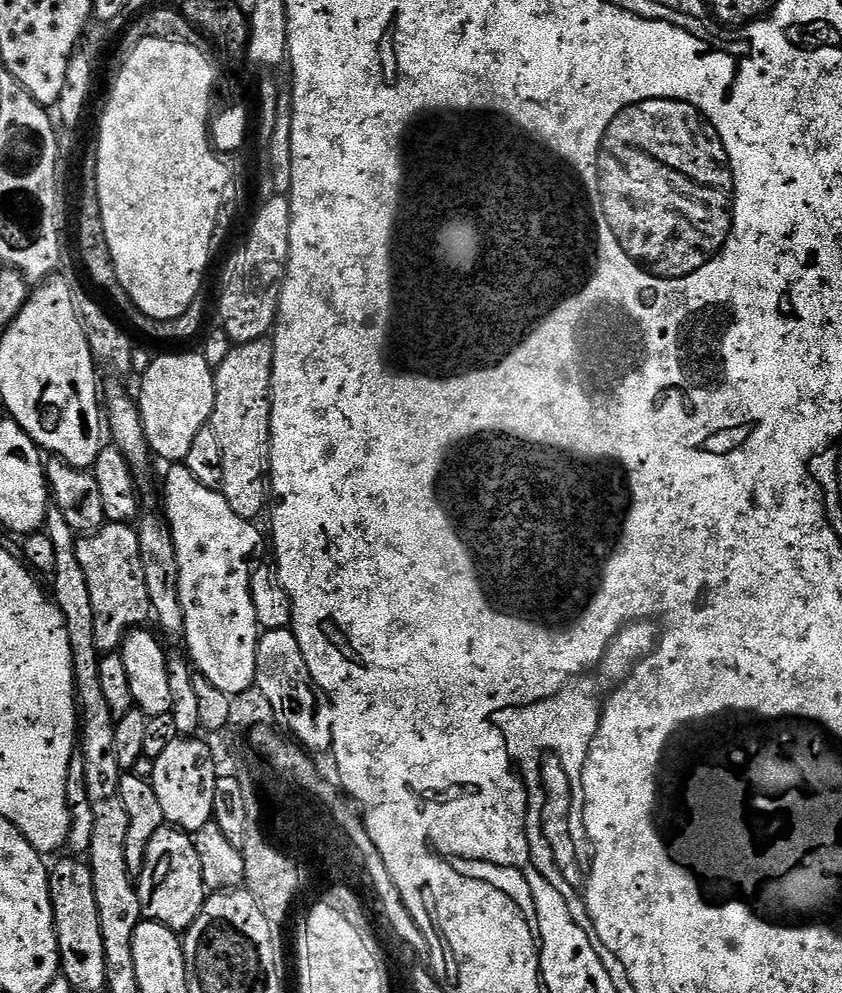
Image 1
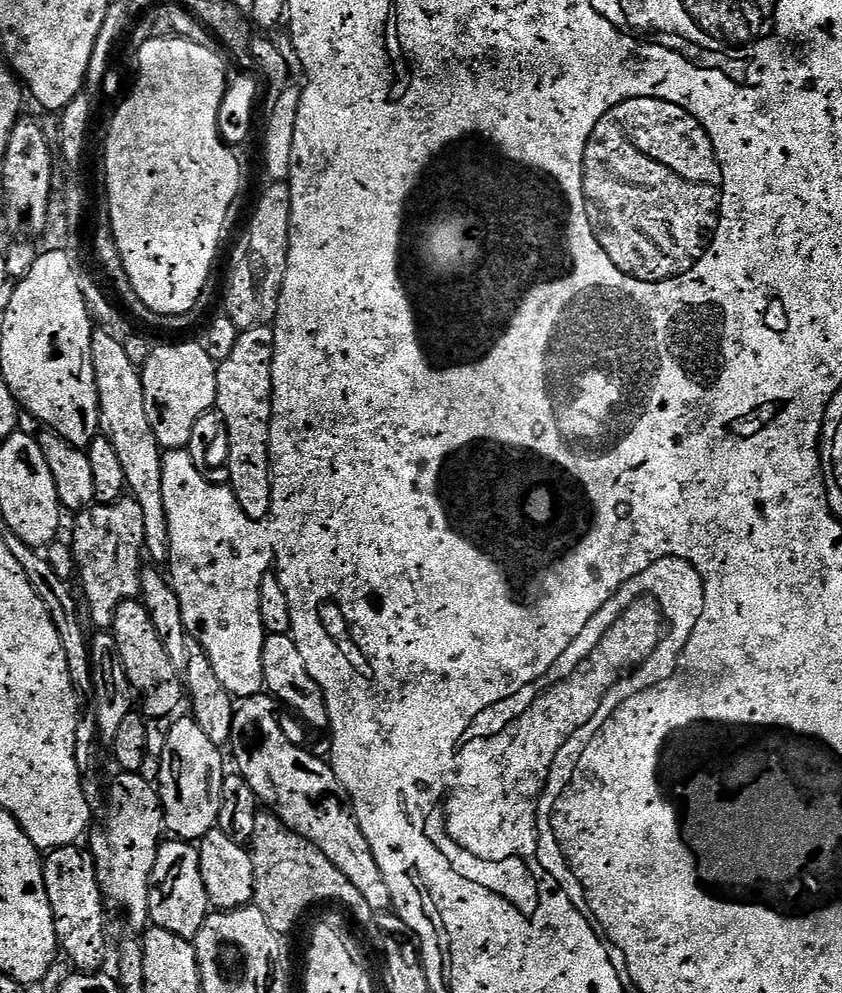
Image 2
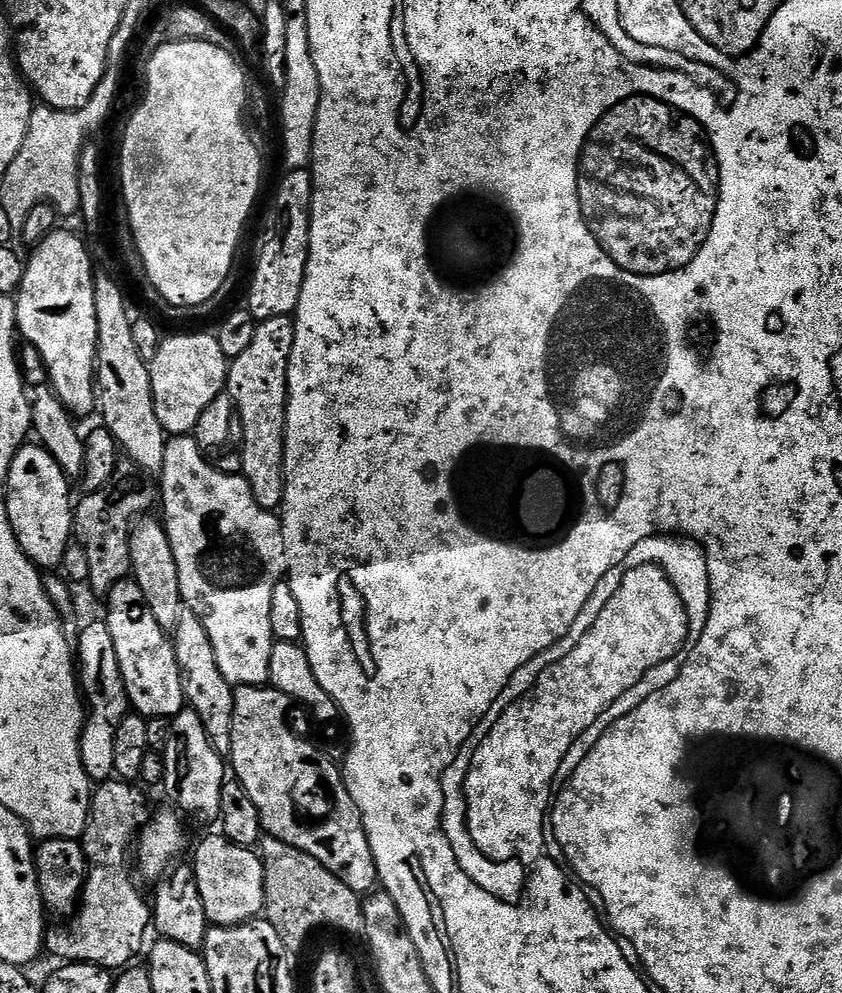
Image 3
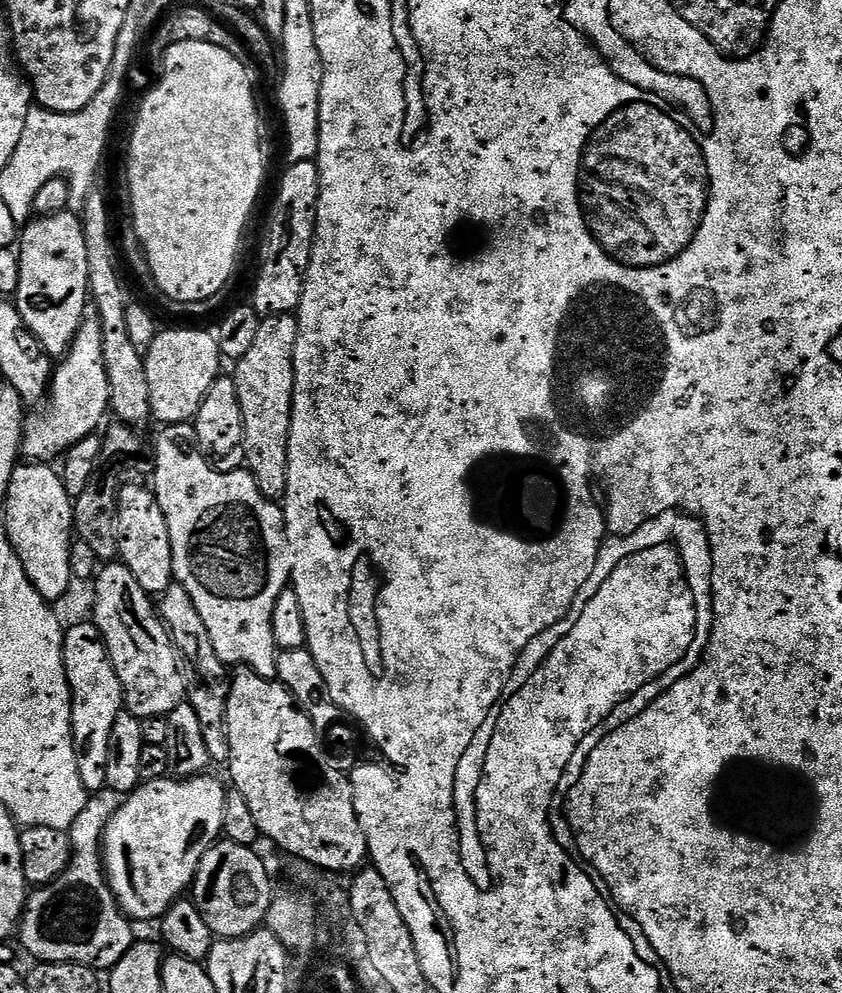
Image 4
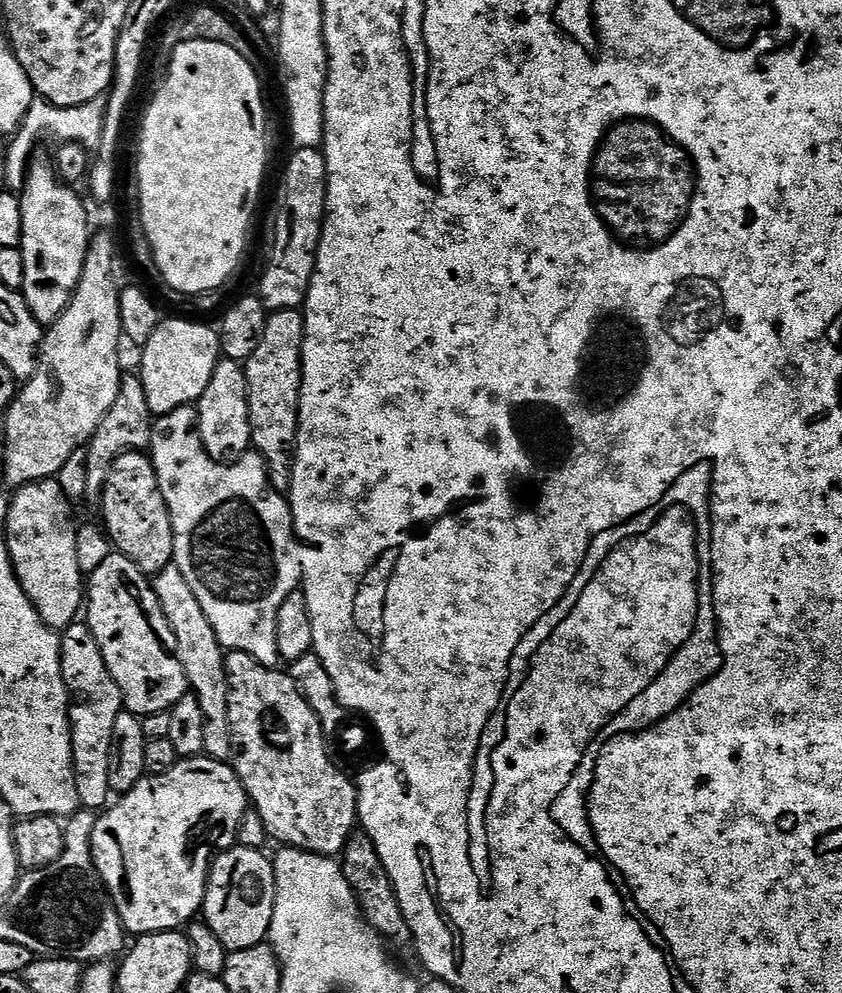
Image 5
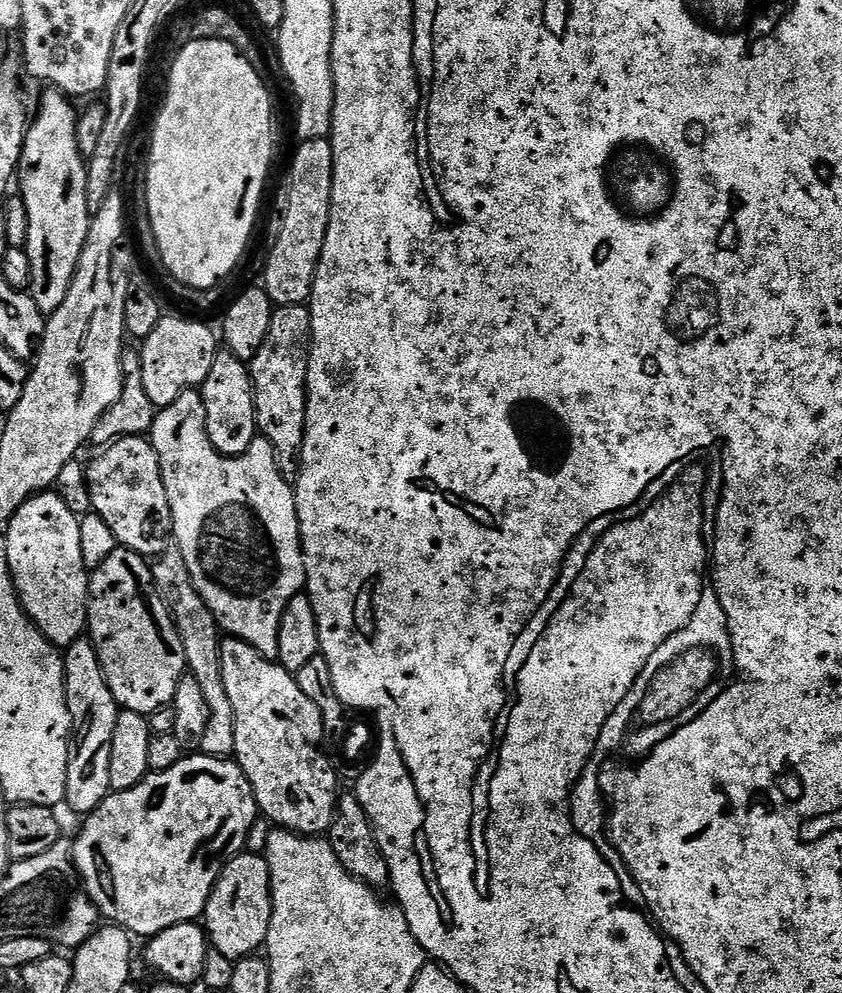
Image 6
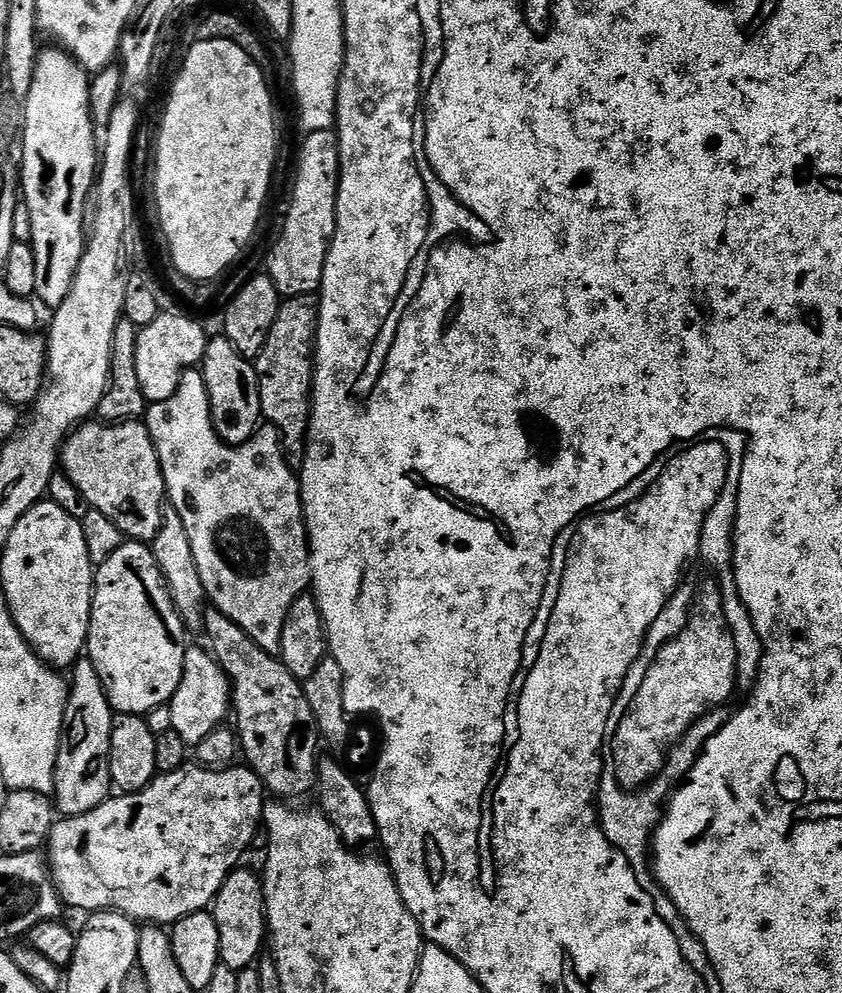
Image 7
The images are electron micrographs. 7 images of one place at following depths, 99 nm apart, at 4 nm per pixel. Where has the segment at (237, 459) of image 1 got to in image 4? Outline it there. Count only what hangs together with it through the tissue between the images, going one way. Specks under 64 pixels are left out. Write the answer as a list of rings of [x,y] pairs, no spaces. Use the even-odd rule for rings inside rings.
[[[295,315],[265,316],[261,319],[254,346],[234,364],[234,379],[244,422],[242,456],[248,459],[247,471],[255,477],[258,488],[268,500],[279,501],[288,481],[288,439],[296,381],[294,350],[299,333],[300,321]]]

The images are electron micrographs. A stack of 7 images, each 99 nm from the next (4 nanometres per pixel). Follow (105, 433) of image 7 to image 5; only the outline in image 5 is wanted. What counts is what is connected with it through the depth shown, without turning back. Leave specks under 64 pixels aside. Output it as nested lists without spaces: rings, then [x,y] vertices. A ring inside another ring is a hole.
[[[127,452],[114,461],[112,469],[108,471],[103,504],[102,524],[108,533],[108,539],[112,541],[113,549],[119,555],[134,561],[149,578],[155,577],[157,572],[173,563],[172,519],[166,506],[166,498],[162,498],[162,490],[158,486],[151,455]]]

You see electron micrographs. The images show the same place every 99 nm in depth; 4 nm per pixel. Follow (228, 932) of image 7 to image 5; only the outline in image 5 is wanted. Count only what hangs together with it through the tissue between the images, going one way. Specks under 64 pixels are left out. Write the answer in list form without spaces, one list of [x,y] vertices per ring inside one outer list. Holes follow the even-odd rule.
[[[236,844],[212,861],[201,915],[208,929],[230,954],[252,949],[267,939],[276,901],[276,879],[272,860],[264,854],[261,849]]]

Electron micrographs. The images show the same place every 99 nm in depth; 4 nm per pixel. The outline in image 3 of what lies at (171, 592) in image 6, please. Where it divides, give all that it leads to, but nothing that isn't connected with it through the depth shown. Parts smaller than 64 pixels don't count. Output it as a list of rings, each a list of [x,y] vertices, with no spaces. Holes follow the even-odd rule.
[[[184,609],[180,612],[178,626],[172,633],[173,648],[180,672],[185,683],[185,699],[202,721],[203,729],[217,753],[229,757],[232,752],[232,726],[233,726],[233,698],[235,689],[226,682],[218,668],[217,659],[214,657],[214,648],[210,643],[205,627],[199,622],[192,611]]]

